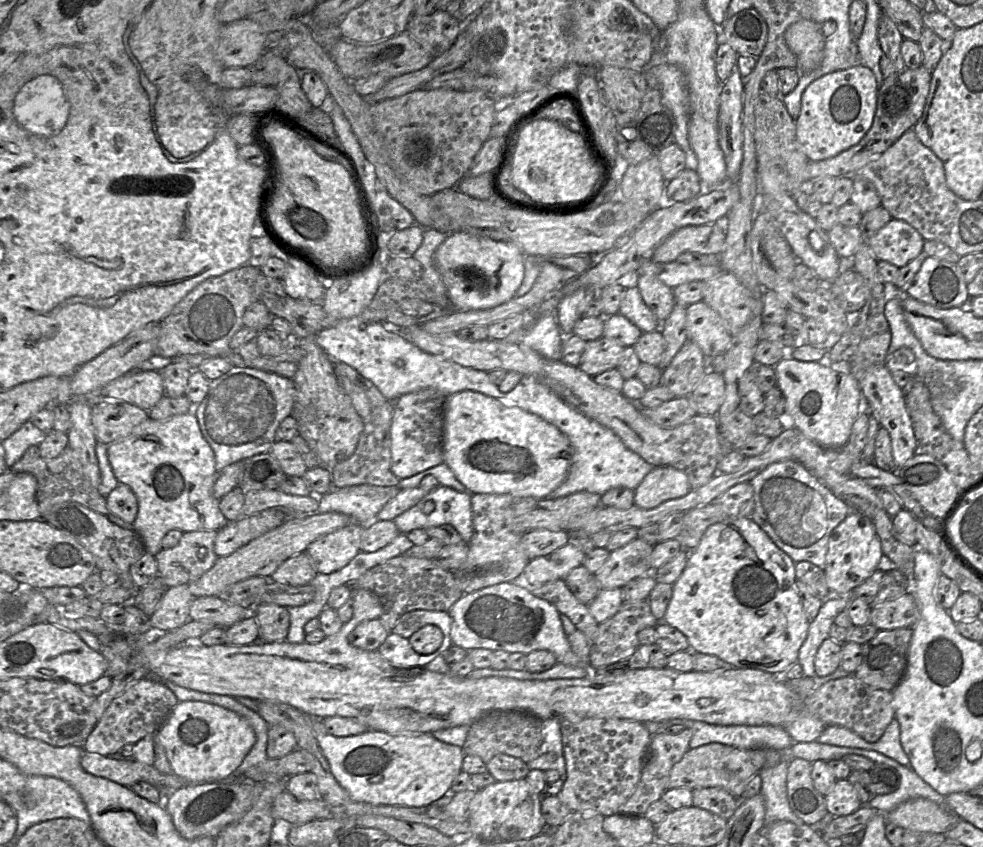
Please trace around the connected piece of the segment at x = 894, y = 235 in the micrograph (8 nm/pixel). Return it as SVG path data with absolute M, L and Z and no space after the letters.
M892 218L865 244L876 260L901 268L922 252L924 241L908 223Z

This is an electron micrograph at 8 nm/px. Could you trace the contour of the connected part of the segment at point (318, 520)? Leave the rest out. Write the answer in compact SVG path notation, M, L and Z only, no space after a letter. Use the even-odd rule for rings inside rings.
M316 512L304 517L289 517L281 526L253 539L227 556L218 557L214 565L208 571L206 571L197 580L188 584L189 590L196 598L203 596L218 596L226 587L250 577L262 576L270 580L270 577L274 571L288 558L299 553L306 552L308 546L316 539L325 534L343 528L351 523L357 522L353 522L348 515L338 512Z

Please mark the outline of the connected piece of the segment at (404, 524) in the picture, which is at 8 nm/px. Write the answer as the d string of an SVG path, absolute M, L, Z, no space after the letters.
M438 485L417 504L394 518L400 533L449 524L468 543L472 537L472 494Z

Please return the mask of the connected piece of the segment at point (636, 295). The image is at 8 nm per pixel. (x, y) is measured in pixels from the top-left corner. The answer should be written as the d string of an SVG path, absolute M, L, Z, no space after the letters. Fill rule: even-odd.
M627 283L623 291L619 314L627 317L643 333L660 329L660 322L643 300L639 289L632 283Z

